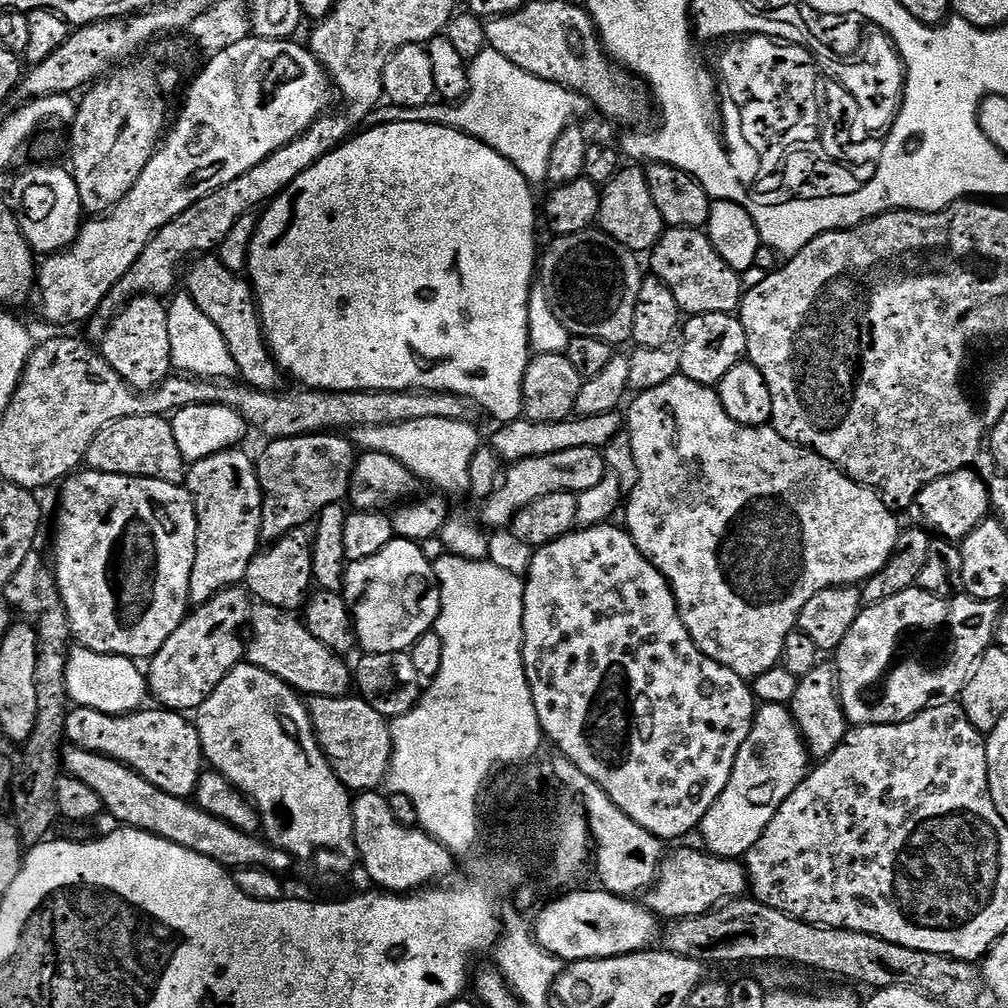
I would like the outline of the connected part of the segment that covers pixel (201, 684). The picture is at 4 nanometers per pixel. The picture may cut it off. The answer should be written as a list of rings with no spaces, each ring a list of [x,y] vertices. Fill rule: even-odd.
[[[237,586],[227,588],[218,594],[214,594],[205,604],[197,604],[189,611],[188,616],[178,626],[162,646],[156,655],[151,657],[152,672],[150,668],[150,680],[154,685],[154,696],[161,700],[163,707],[168,710],[188,710],[184,708],[203,709],[204,703],[214,694],[214,690],[241,663],[246,656],[246,636],[240,631],[244,628],[244,623],[249,623],[253,615],[254,597],[247,587]]]

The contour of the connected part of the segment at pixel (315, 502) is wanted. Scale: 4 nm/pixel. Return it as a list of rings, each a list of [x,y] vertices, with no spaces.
[[[313,434],[271,441],[272,445],[264,452],[264,464],[262,460],[267,512],[264,526],[269,537],[283,536],[285,532],[315,521],[322,509],[341,503],[349,495],[358,451],[357,445],[352,445],[344,436],[347,435]]]

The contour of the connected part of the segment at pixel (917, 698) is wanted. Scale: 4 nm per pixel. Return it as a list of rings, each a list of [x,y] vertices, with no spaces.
[[[919,586],[910,590],[902,590],[902,594],[894,594],[894,598],[886,598],[877,604],[869,604],[861,607],[858,618],[854,626],[842,638],[842,642],[834,650],[834,667],[836,670],[836,687],[840,694],[840,704],[844,707],[844,713],[848,716],[849,725],[859,726],[862,724],[901,724],[903,720],[908,720],[912,716],[918,715],[929,707],[937,698],[959,697],[964,684],[972,675],[973,668],[980,662],[981,656],[993,647],[996,634],[996,623],[1000,620],[1002,608],[997,601],[979,600],[967,594],[959,596],[935,596]]]

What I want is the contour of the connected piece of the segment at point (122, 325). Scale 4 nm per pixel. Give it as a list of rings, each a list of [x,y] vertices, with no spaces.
[[[141,294],[129,300],[115,317],[117,320],[113,322],[102,345],[104,357],[125,376],[129,384],[140,390],[157,388],[174,372],[172,317],[169,305],[164,303],[161,297],[153,294]]]

